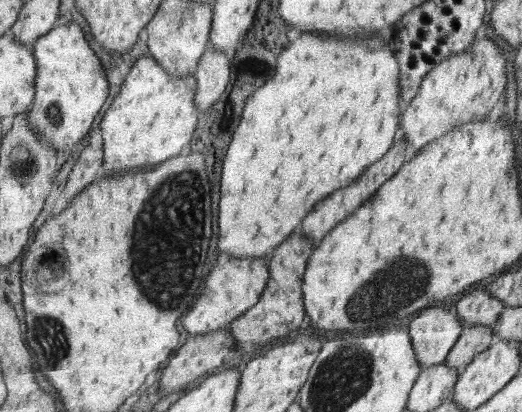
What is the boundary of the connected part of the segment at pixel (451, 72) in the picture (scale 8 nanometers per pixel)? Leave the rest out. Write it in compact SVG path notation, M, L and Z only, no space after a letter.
M481 33L469 50L455 54L435 67L423 81L417 97L402 114L404 139L409 142L410 156L419 154L430 143L447 135L458 125L487 118L505 87L505 57L495 43Z

